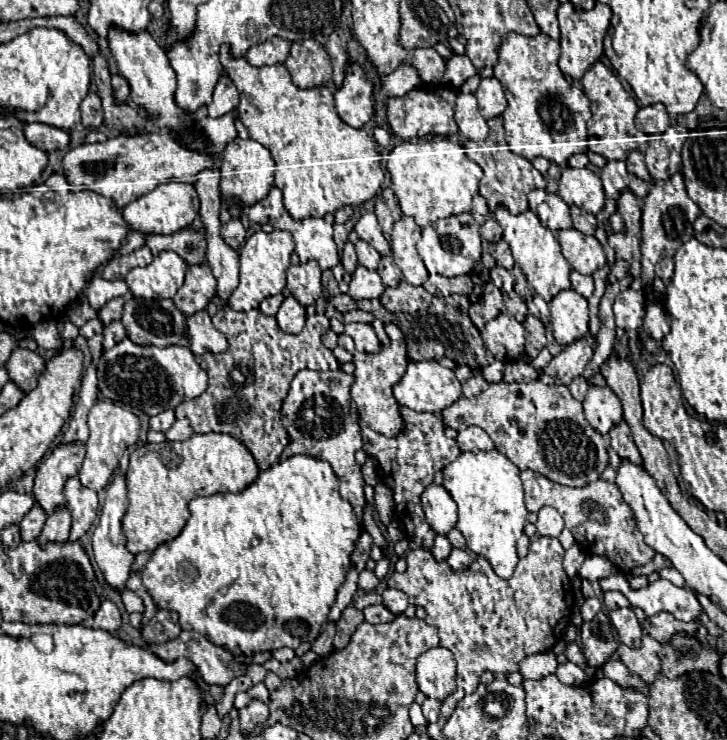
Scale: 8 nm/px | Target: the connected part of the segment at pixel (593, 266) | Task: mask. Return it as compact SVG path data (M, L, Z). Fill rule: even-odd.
M576 228L560 230L558 242L562 246L562 256L580 274L594 274L606 264L606 254L602 244L594 236L580 234Z

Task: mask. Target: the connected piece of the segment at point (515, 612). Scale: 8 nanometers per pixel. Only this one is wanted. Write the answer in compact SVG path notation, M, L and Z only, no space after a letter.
M538 536L532 540L526 558L518 562L512 578L504 580L496 576L496 572L492 570L486 558L476 558L468 570L456 572L446 562L436 562L428 550L414 548L406 554L408 562L406 572L404 574L394 572L388 578L388 586L402 590L410 598L410 604L422 606L426 610L426 622L434 624L434 628L438 630L440 646L448 648L458 662L458 678L456 678L458 686L466 694L472 694L478 688L484 670L490 670L494 674L516 672L518 664L526 656L548 652L558 640L562 640L562 634L572 618L572 606L574 606L574 590L572 582L564 574L562 556L564 548L558 542L558 538Z

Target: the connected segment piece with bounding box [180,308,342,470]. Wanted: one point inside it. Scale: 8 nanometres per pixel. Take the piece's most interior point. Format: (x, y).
(246, 386)

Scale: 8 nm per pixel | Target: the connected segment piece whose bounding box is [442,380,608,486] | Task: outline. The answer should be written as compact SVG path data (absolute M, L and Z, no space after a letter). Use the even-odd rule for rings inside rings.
M540 380L520 382L520 384L506 384L506 382L490 384L478 396L460 398L450 408L444 408L442 422L444 422L444 426L450 426L458 432L468 426L480 426L492 438L492 442L496 444L496 450L500 450L504 456L508 456L512 462L516 462L516 466L520 470L528 468L558 484L586 486L588 482L598 480L602 470L608 466L608 452L606 452L604 436L598 434L586 422L584 412L582 412L582 402L572 398L572 394L568 392L568 386L564 386L564 384L546 386Z

